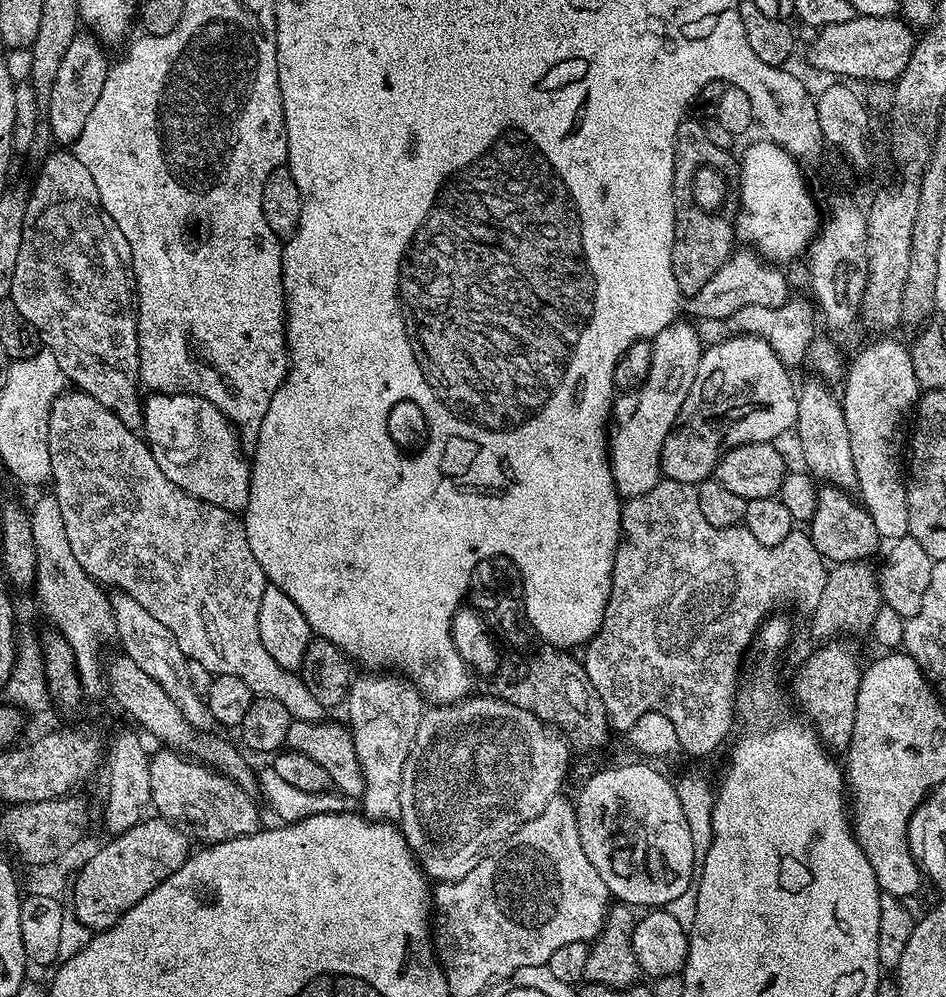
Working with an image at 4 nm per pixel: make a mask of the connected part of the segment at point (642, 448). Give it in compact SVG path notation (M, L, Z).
M674 322L668 328L663 328L658 335L652 340L652 371L648 373L648 379L644 381L643 385L635 390L629 391L627 394L620 394L615 397L610 413L611 419L616 420L616 429L611 429L610 432L610 463L612 466L612 480L618 485L618 492L621 497L631 498L642 492L649 492L652 489L653 484L659 484L662 479L662 473L660 470L660 445L666 442L668 437L668 430L676 424L676 413L682 410L682 402L684 396L688 392L689 386L691 386L693 373L698 370L700 358L702 355L702 343L696 331L694 331L693 325L680 324L681 322Z

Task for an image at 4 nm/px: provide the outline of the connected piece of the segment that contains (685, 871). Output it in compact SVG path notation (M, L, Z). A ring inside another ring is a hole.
M644 764L606 768L594 773L585 782L580 797L575 797L574 807L582 850L586 850L590 866L594 866L598 874L602 874L602 882L606 882L609 893L617 901L629 906L641 904L641 909L652 910L674 902L674 898L693 887L698 857L690 838L690 826L686 822L686 816L682 814L682 802L678 802L676 786L671 779L668 781L662 773L655 772Z

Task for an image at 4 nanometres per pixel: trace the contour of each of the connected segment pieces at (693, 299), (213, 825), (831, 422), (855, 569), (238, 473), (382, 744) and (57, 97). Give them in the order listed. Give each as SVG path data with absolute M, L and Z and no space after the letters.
M737 249L728 257L718 272L702 286L697 294L681 299L681 313L694 316L693 319L725 319L740 307L758 305L765 308L778 308L786 304L792 296L792 289L785 273L769 261L760 257L753 249Z
M160 750L149 759L151 807L156 807L163 819L179 826L193 841L201 840L204 846L221 844L223 840L233 840L239 836L253 836L261 831L260 812L249 793L238 787L229 776L224 776L211 766L205 766L192 758L185 758L172 750Z
M812 379L816 380L808 380L804 385L799 385L796 398L794 436L800 439L800 452L804 455L805 464L803 467L825 485L845 490L855 489L854 457L851 453L850 433L846 426L843 406L837 393L832 393L828 389L831 387L823 379Z
M855 560L854 562L846 562L845 564L837 564L829 571L826 578L826 586L822 590L822 598L818 598L816 607L811 609L812 616L812 632L817 636L817 641L827 642L833 638L853 638L852 636L860 636L871 633L875 622L876 612L882 605L879 582L877 580L877 569L871 568L871 563Z
M151 393L149 399L143 403L144 410L144 427L142 429L145 441L151 453L154 454L154 460L157 462L159 469L166 475L170 481L174 482L180 489L186 490L187 493L194 497L198 497L199 500L207 502L207 504L216 505L219 508L226 509L228 512L239 513L242 512L249 500L249 478L251 476L251 463L247 458L247 455L243 454L244 450L239 435L235 432L231 421L221 414L221 412L214 407L214 405L203 399L201 396L197 396L193 393Z
M364 674L353 679L348 689L346 709L348 708L347 727L352 733L354 750L358 754L358 762L364 779L362 803L363 815L377 822L396 822L400 818L400 795L402 794L402 774L408 761L410 750L414 746L414 738L418 734L418 726L426 711L426 701L420 691L412 685L411 680L400 674Z
M78 34L63 55L50 97L50 130L57 145L75 145L98 103L98 94L102 94L102 86L106 82L110 67L110 60L104 57L103 51L105 52L105 49L95 36Z

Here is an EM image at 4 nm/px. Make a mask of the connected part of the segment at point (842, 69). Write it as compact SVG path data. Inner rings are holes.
M853 15L852 19L847 20L846 22L838 22L837 24L827 24L826 27L819 29L815 33L816 36L812 40L812 45L808 48L808 60L817 68L820 72L829 72L832 75L832 78L843 78L848 82L856 82L852 80L877 80L878 83L884 84L887 82L894 82L902 74L902 70L906 70L906 66L910 62L912 57L912 49L914 47L914 35L912 36L913 29L909 27L903 19L897 18L895 15L890 16L857 16Z

